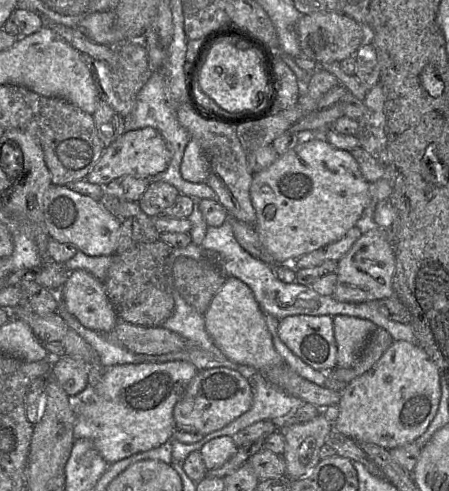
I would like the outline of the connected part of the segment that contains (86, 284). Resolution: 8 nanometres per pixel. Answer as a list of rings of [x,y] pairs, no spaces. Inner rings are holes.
[[[84,270],[71,272],[58,296],[65,309],[90,330],[108,333],[119,322],[102,281]]]

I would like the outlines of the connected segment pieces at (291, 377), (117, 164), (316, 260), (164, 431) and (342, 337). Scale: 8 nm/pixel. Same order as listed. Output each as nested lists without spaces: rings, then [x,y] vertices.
[[[228,277],[204,316],[208,334],[229,360],[254,368],[273,386],[319,409],[338,405],[341,392],[329,390],[301,377],[279,355],[267,327],[266,313],[251,288],[240,279]]]
[[[147,127],[124,131],[121,136],[104,148],[100,159],[86,176],[85,180],[92,184],[106,186],[121,176],[152,178],[167,168],[170,159],[171,153],[167,144],[155,129]]]
[[[355,226],[338,241],[332,242],[314,252],[302,256],[297,260],[297,269],[319,266],[326,261],[339,261],[354,243],[367,231],[367,228]]]
[[[186,361],[145,362],[139,364],[118,364],[105,367],[105,374],[99,384],[87,388],[74,399],[76,421],[73,437],[89,439],[101,456],[112,464],[140,452],[161,446],[172,439],[175,421],[173,410],[177,402],[184,396],[189,383],[198,373],[197,368]]]
[[[347,315],[334,317],[334,337],[339,368],[350,368],[361,356],[371,334],[378,328],[373,322]]]

